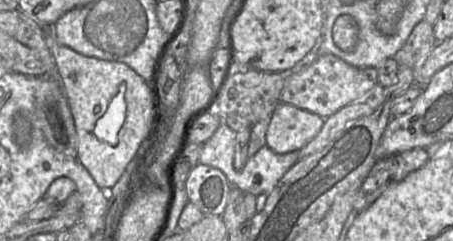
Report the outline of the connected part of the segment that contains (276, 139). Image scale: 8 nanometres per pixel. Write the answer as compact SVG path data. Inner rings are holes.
M280 103L274 109L266 131L266 146L278 154L298 152L322 129L325 119Z

